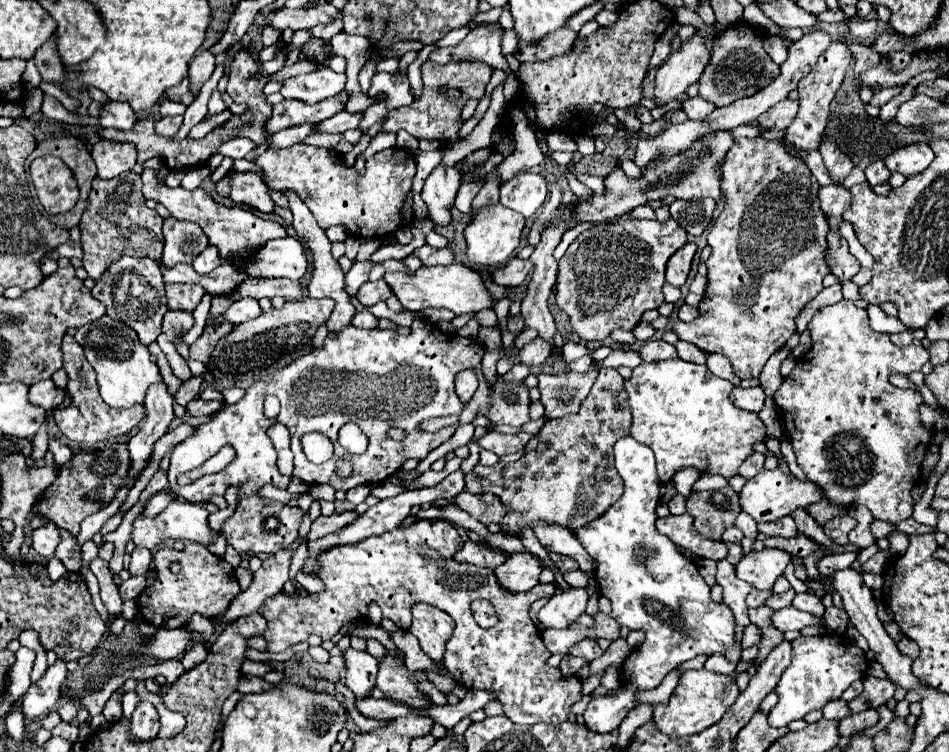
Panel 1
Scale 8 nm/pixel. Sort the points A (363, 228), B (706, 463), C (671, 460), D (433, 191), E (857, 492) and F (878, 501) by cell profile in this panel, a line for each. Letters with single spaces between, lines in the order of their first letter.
A
B C
D
E F

